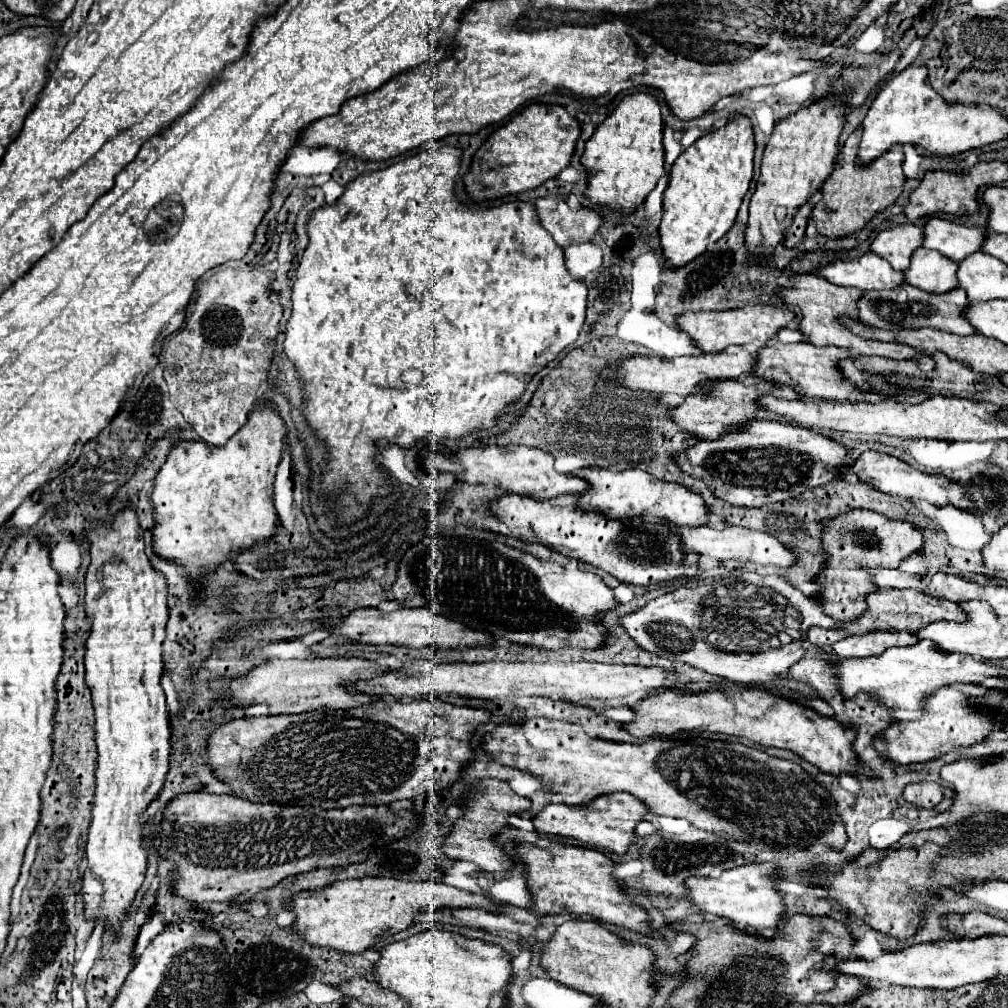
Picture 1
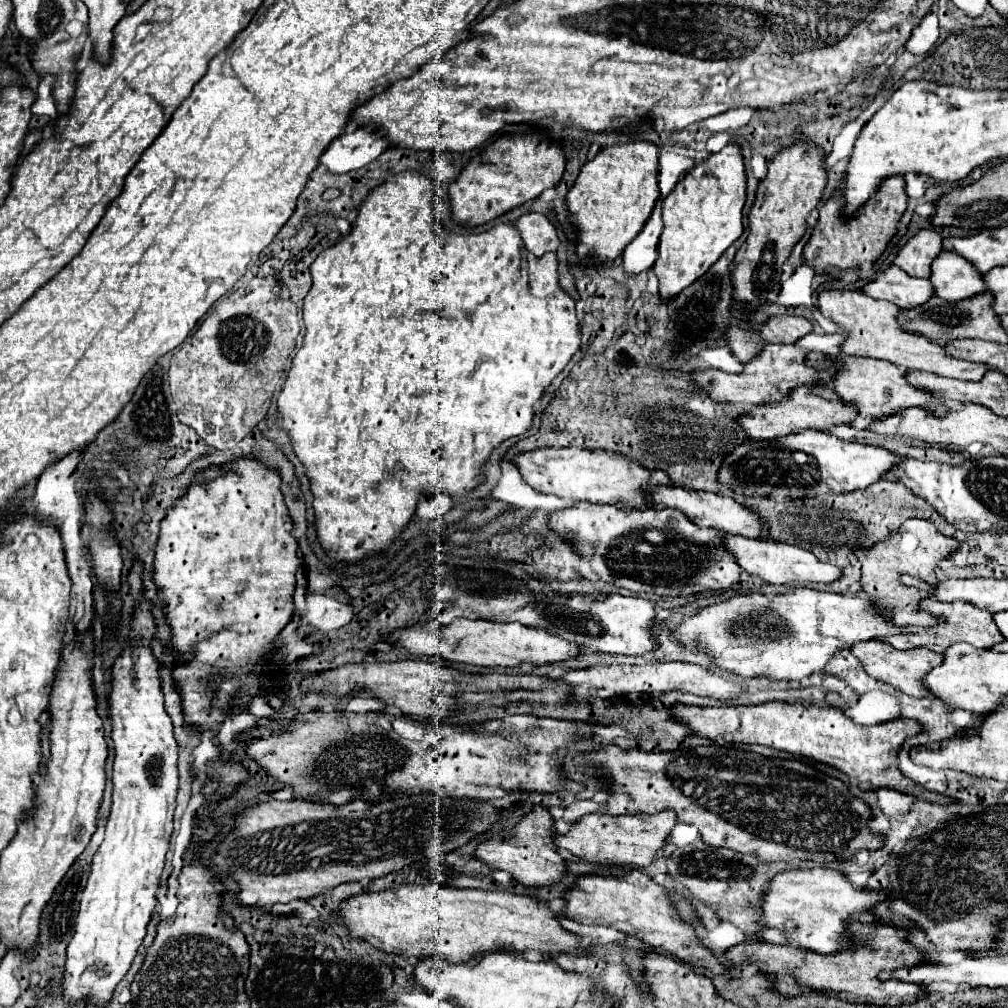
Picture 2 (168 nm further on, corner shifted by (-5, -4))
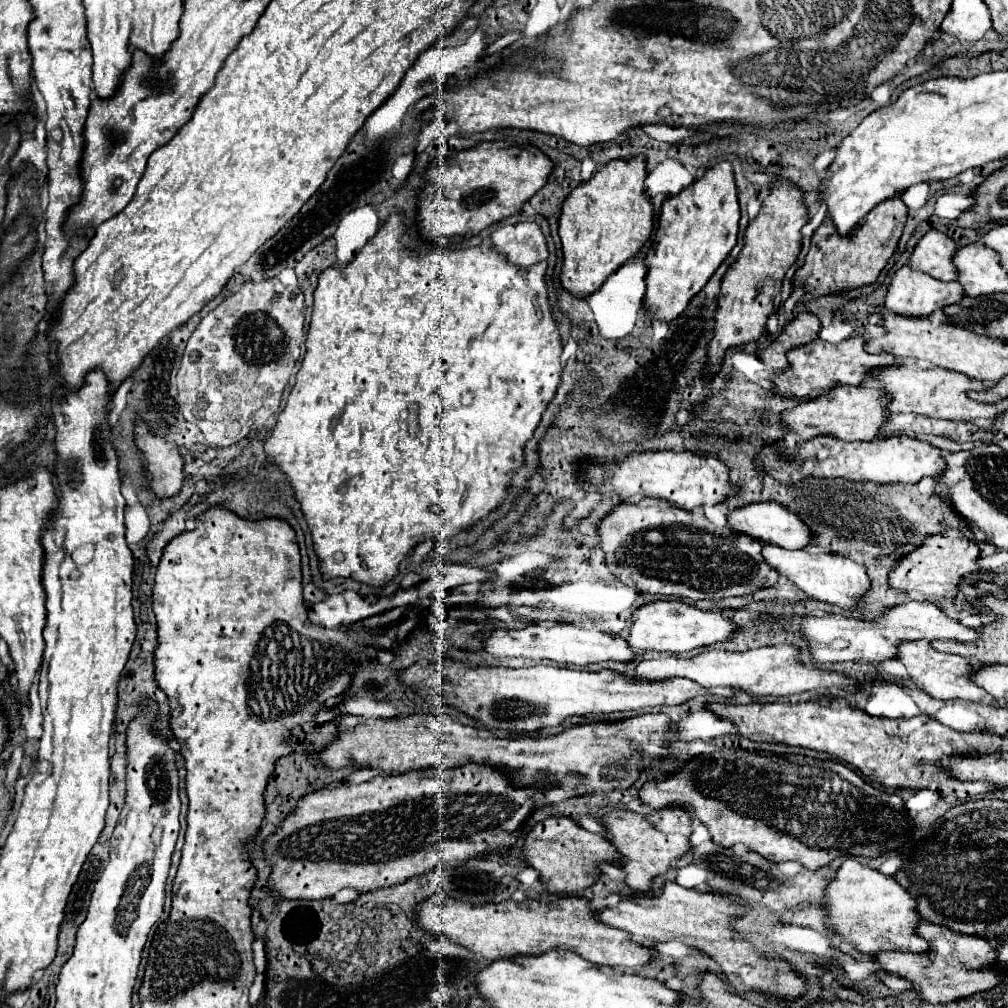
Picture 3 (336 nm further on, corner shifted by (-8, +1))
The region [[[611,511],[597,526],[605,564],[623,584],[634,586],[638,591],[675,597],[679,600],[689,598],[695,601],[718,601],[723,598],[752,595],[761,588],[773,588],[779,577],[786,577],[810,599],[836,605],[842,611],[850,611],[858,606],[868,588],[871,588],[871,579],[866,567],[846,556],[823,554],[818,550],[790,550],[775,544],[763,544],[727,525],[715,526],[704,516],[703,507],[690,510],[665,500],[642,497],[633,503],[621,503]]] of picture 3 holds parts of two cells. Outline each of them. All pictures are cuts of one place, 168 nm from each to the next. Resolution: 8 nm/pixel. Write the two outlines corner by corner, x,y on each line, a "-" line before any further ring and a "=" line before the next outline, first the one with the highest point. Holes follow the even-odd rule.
642,497
635,502
617,505
601,522
597,531
605,555
605,564
623,584
650,594
713,600
752,595
761,588
773,588
779,580
777,569
771,568
763,557
763,543
736,532
732,527
715,526
708,520
703,507
685,509
671,502
=
763,544
763,557
771,568
777,569
779,577
786,577
810,599
836,605
842,611
854,610
864,594
868,592
868,588
871,588
871,579
866,567
846,556
823,554
818,550
790,550
775,544

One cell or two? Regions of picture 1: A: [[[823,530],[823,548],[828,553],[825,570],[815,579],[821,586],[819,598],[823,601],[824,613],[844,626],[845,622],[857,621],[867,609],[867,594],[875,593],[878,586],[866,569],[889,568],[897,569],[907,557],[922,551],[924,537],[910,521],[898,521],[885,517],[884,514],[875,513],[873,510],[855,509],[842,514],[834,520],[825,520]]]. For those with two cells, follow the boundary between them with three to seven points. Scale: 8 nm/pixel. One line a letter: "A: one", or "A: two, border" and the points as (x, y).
A: one

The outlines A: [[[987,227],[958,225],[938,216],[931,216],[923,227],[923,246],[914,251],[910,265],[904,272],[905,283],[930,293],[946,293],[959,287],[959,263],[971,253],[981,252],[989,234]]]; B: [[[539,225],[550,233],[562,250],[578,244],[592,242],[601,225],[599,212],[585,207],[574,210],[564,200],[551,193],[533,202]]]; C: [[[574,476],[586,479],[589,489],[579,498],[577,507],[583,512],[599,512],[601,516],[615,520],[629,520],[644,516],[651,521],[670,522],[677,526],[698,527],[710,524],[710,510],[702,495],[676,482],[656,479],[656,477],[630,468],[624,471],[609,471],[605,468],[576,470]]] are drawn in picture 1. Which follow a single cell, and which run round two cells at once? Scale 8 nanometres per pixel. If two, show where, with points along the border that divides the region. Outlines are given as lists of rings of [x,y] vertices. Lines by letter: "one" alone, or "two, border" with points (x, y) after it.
A: two, border (923, 245), (925, 248), (941, 252), (958, 264)
B: one
C: one

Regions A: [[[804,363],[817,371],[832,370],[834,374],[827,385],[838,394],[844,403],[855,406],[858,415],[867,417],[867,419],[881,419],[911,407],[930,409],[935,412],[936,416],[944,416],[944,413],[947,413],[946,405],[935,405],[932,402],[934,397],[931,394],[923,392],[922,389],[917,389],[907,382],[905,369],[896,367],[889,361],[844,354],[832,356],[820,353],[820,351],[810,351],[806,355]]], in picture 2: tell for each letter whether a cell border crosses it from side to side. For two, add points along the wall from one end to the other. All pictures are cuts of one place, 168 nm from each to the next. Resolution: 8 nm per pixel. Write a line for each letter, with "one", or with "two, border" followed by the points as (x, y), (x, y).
A: one

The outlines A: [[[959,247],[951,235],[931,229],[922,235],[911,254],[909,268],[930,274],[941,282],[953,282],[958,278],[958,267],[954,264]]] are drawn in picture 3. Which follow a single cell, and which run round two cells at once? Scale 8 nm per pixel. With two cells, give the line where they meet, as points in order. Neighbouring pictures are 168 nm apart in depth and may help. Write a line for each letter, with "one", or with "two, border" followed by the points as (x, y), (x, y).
A: one

